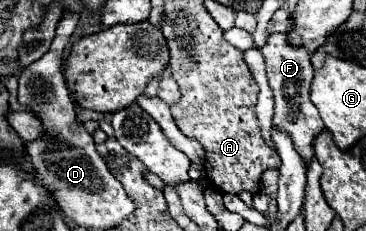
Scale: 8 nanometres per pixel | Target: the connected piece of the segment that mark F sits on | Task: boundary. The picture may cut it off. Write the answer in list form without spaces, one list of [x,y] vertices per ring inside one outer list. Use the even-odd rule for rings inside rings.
[[[276,33],[268,37],[268,43],[260,49],[264,63],[266,63],[266,75],[268,83],[274,91],[274,123],[284,131],[292,143],[296,145],[296,151],[300,151],[300,157],[304,159],[304,165],[308,167],[308,159],[314,157],[312,151],[312,139],[324,129],[324,123],[318,115],[318,109],[310,103],[310,83],[314,77],[314,67],[310,63],[310,53],[304,47],[292,47],[286,41],[284,33]]]

